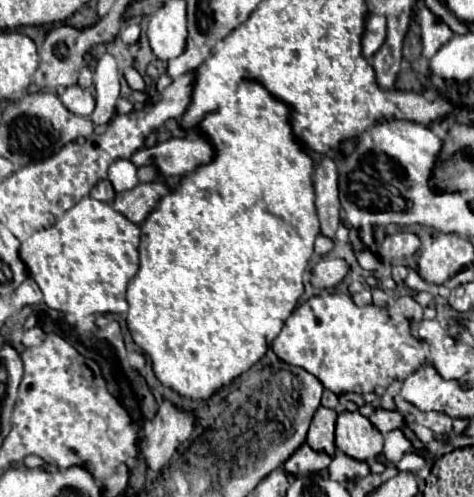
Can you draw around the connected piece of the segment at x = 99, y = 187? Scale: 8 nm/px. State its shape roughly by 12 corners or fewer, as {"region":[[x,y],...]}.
{"region":[[108,180],[92,188],[90,196],[100,202],[114,200],[114,188]]}

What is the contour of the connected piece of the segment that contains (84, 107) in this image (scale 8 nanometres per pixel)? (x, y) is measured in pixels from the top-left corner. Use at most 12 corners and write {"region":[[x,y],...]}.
{"region":[[78,84],[60,96],[70,112],[92,114],[94,96]]}

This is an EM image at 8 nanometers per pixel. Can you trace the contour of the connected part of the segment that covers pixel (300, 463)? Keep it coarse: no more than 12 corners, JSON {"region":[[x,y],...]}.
{"region":[[304,444],[282,464],[294,476],[320,472],[328,454]]}

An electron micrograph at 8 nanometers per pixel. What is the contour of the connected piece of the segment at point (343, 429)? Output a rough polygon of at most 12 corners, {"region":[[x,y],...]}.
{"region":[[342,412],[336,446],[372,460],[384,438],[360,412]]}

